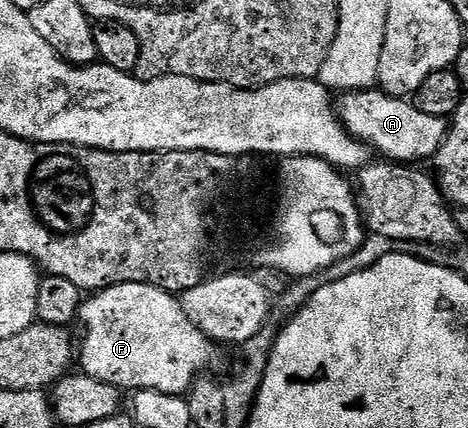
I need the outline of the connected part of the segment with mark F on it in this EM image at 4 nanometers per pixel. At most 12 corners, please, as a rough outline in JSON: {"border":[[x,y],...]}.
{"border":[[132,282],[83,299],[81,371],[180,396],[215,341],[175,293]]}

